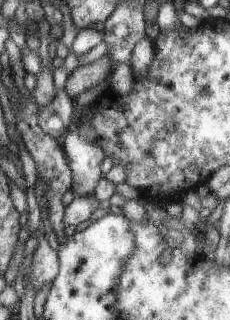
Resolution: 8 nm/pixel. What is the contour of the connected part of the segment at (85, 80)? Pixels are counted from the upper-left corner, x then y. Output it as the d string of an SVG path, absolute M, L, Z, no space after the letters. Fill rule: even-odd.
M103 54L101 58L97 58L86 66L77 66L74 72L71 72L65 80L63 91L68 98L77 98L79 94L98 86L106 76L111 76L111 72L115 68L113 58L109 58L109 54Z

